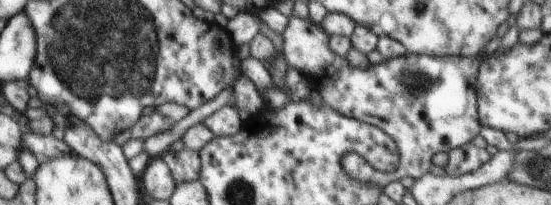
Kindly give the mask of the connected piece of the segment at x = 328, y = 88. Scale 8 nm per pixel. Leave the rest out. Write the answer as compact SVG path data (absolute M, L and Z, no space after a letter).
M290 16L287 27L281 34L280 51L289 68L297 68L310 84L311 89L319 91L325 105L337 110L341 115L360 122L381 128L395 140L399 150L400 162L393 172L376 170L368 161L355 153L343 156L342 168L353 181L371 184L383 189L393 181L401 181L403 177L419 179L431 169L431 159L439 151L450 152L471 142L480 133L482 125L478 119L478 103L476 81L480 58L443 56L431 57L406 53L394 60L383 60L378 64L369 64L366 68L350 66L346 56L335 53L330 47L330 36L321 25L311 19Z

